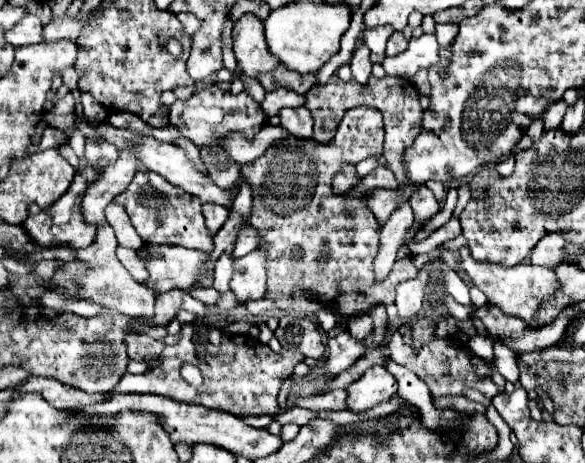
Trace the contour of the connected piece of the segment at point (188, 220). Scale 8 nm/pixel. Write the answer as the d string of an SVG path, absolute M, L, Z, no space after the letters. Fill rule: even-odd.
M140 170L130 182L130 186L116 198L116 202L128 210L132 226L148 244L170 244L170 246L180 244L184 248L196 248L208 254L214 250L212 234L208 232L202 216L200 200L184 194L184 190L168 184L154 172Z

